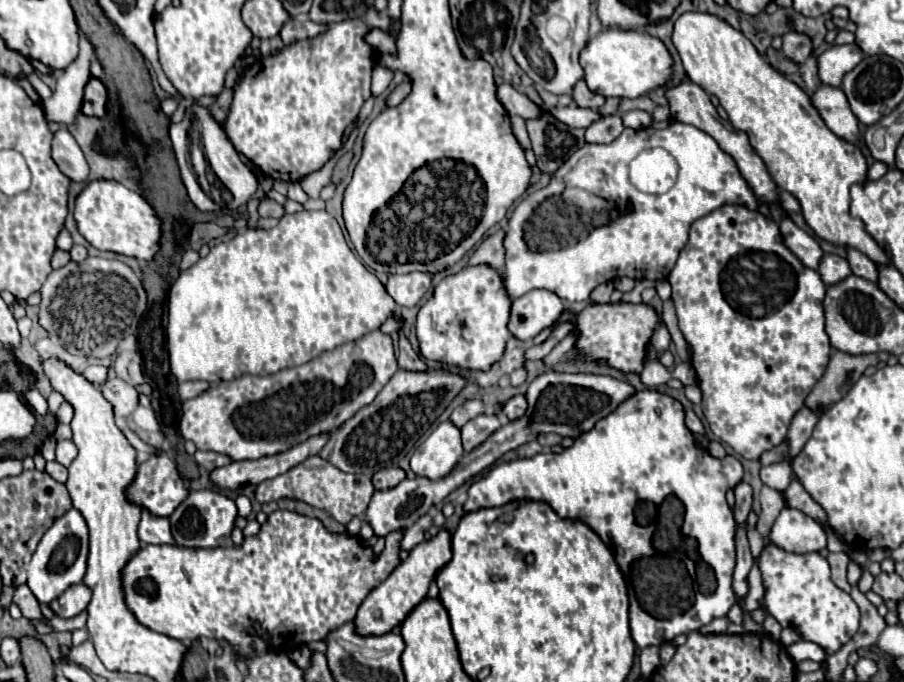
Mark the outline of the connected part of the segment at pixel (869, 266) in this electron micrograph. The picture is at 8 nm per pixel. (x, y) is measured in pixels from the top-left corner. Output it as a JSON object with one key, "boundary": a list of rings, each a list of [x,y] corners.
{"boundary":[[[848,248],[848,262],[850,262],[852,274],[878,284],[878,266],[870,258],[866,258],[862,252]]]}

